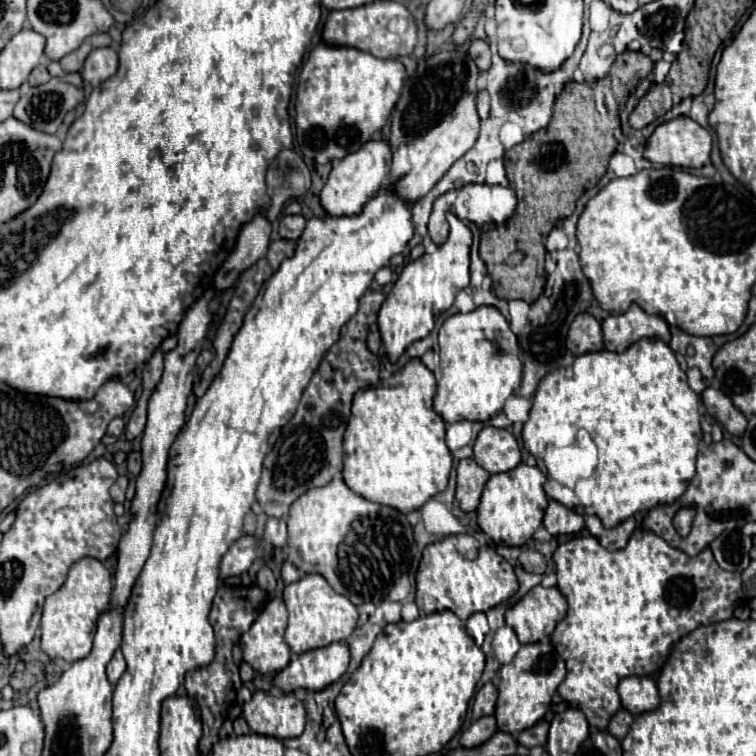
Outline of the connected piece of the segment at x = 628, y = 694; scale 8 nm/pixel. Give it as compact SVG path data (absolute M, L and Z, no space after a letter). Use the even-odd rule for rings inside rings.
M626 677L618 685L618 693L622 699L622 707L632 715L646 713L660 705L660 693L652 677Z

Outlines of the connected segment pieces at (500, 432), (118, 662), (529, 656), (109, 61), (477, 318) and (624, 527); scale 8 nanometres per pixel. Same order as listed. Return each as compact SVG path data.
M488 425L478 433L474 443L474 459L488 473L504 473L514 469L522 455L516 437L508 429Z
M118 649L118 651L114 653L114 657L110 659L108 667L106 667L106 675L108 675L108 681L110 681L112 685L116 685L116 683L118 683L118 679L122 677L124 669L126 669L126 661L124 661L124 657L122 657L122 651Z
M528 643L522 645L514 661L500 667L496 721L498 729L510 735L518 735L524 729L534 727L548 711L552 703L552 693L566 677L566 665L552 643Z
M100 47L86 57L82 67L82 79L92 87L96 87L108 77L112 77L116 69L118 69L118 53L112 47Z
M478 307L472 313L456 313L448 317L440 327L440 367L442 379L438 381L438 391L434 397L434 411L442 415L446 423L456 421L488 421L498 415L506 399L514 393L522 379L522 363L518 359L518 341L512 333L508 321L496 307Z
M590 515L586 517L586 529L600 541L602 547L614 551L614 549L622 549L628 543L630 533L634 531L634 519L626 519L624 523L620 523L614 529L606 529L598 517Z

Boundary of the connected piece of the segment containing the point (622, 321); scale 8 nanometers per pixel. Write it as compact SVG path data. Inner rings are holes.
M632 305L622 315L610 315L602 321L604 347L614 353L624 353L634 341L654 337L664 343L670 341L668 323L660 315L650 315L642 307Z

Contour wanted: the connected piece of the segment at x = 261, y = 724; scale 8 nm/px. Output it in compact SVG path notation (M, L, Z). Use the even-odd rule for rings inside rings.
M256 691L242 707L242 717L254 733L276 739L298 737L306 725L306 709L292 693L272 695Z

